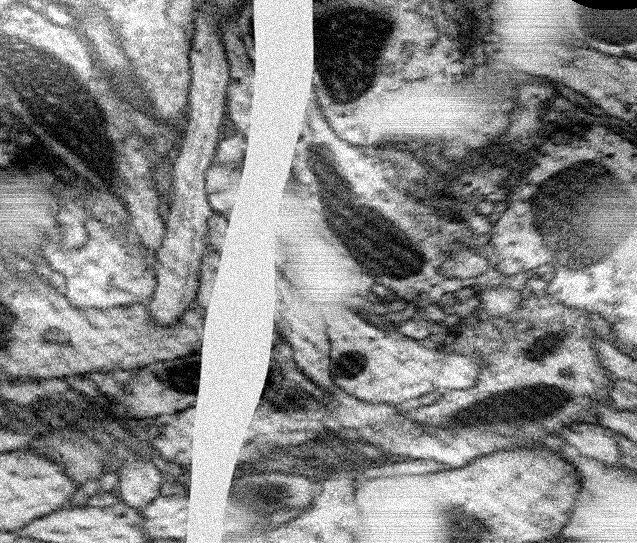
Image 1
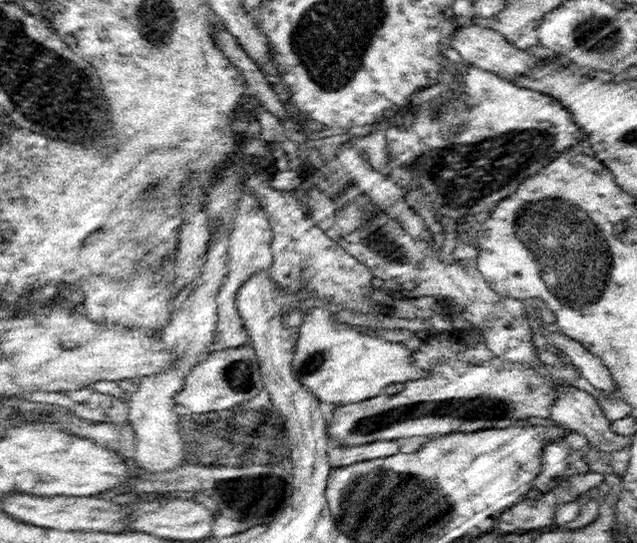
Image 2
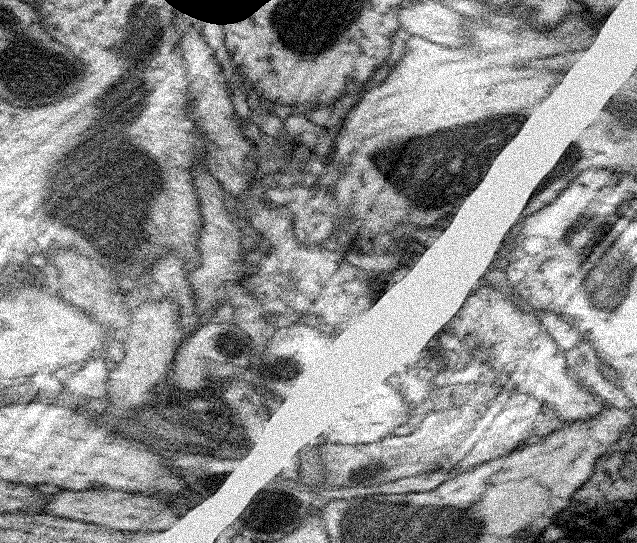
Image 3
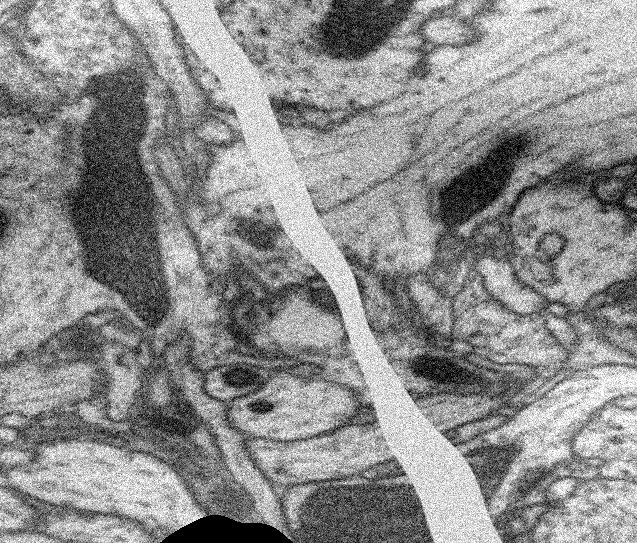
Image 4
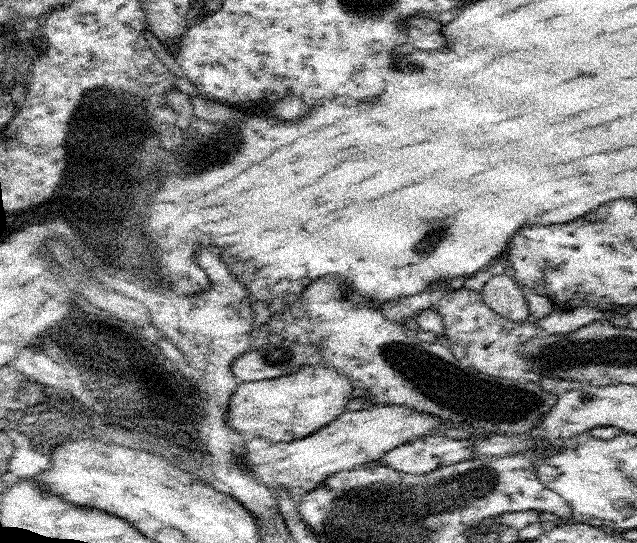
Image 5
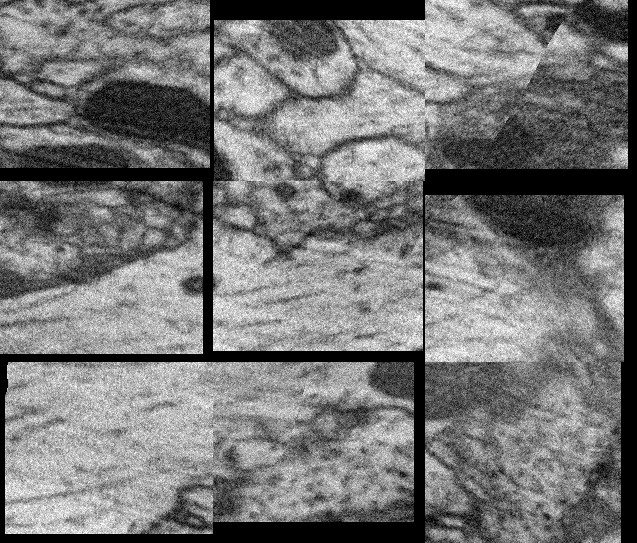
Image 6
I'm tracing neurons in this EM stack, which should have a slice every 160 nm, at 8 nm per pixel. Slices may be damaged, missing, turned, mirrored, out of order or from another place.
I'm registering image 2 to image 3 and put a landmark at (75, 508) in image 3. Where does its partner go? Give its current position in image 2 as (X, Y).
(111, 523)

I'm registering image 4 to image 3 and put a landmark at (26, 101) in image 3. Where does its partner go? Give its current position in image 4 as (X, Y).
(36, 125)

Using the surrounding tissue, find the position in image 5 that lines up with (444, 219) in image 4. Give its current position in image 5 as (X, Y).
(424, 231)

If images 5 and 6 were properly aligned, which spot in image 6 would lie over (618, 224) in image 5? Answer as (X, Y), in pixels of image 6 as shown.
(7, 285)

